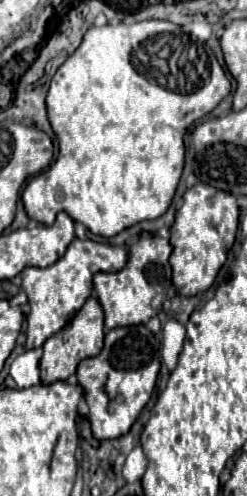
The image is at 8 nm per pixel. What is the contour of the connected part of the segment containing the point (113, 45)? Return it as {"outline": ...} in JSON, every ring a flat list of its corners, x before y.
{"outline":[[158,19,140,21,134,25,126,25,126,23,102,25,102,27,92,25,84,33,78,49,58,67,58,71,54,73,54,77,50,81,50,89,46,95,46,109,48,109,48,121,52,125,52,131,58,137,60,151,58,151,56,161,46,171,32,177,22,191,22,203,24,203,28,217,42,225,52,225,56,213,66,211,74,221,84,223,94,235,104,235,104,237,112,237,112,235,120,233,122,229,136,225,140,221,158,219,160,215,164,215,164,211,168,209,168,205,176,193,176,185,178,185,178,179,180,179,180,173,184,167,184,133,186,133,186,129,192,127,200,117,210,113,228,93,230,93,230,81,228,81,226,73,220,69,220,65,216,63,212,53,208,53,204,49,204,55,200,55,198,47,194,45,194,59,190,59,190,37,180,29,180,25,174,25,170,21,158,21]]}

